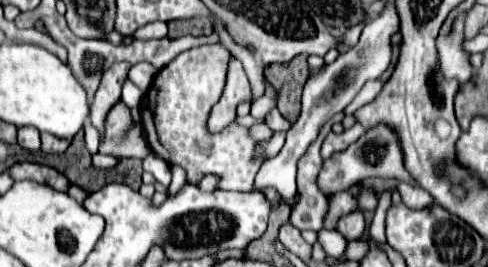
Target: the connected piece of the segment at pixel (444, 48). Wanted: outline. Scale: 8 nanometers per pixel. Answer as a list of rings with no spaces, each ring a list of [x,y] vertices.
[[[460,16],[456,20],[456,30],[452,34],[448,34],[448,38],[436,38],[436,46],[438,46],[438,54],[440,54],[440,66],[446,78],[456,78],[460,84],[464,84],[468,80],[468,76],[472,76],[472,66],[468,62],[468,54],[460,48],[462,40],[464,40],[464,16]]]

